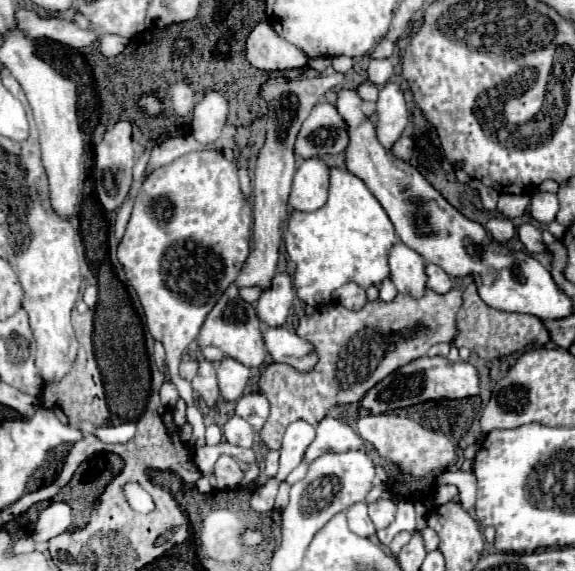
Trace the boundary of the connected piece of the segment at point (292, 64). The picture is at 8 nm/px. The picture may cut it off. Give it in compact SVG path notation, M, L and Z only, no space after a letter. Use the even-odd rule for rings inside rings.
M259 22L245 40L245 60L259 70L275 72L303 68L309 58L299 48L293 48L293 44L281 40L267 22Z

